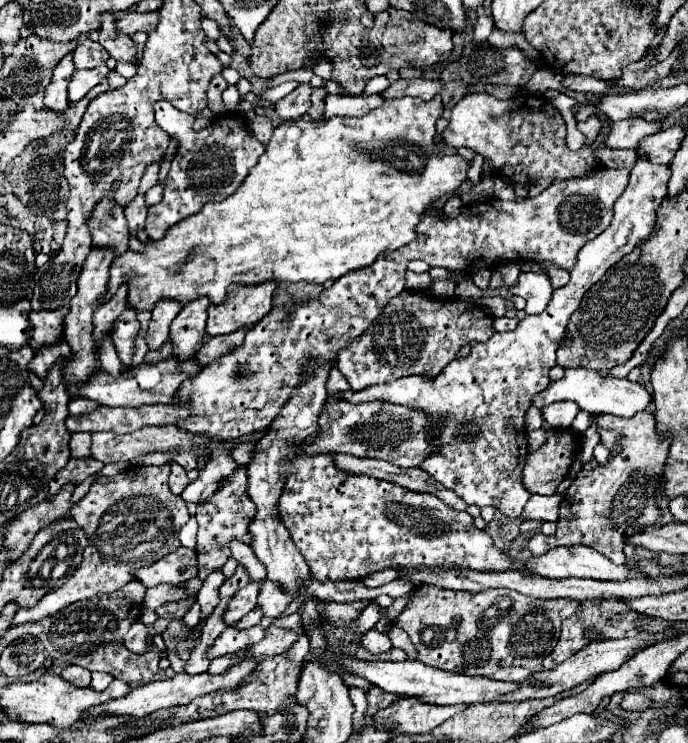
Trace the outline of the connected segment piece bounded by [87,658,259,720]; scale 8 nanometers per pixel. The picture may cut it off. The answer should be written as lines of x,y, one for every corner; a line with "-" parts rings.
243,658
243,662
235,664
235,666
229,666
223,674
209,674
209,672
203,672
203,674
187,674
187,672
181,672
181,674
175,674
173,678
165,678
165,680
155,680
151,684
143,684
143,686
137,686
133,688
125,698
119,698
119,700
109,700
105,704
99,704
95,708
91,708
91,712
87,712
87,716
97,716
101,712
109,712
113,716
119,716
119,714
125,714
125,716
131,716
133,720
139,720
139,718
145,718
161,708
173,708
173,706
183,706
183,704
189,704
191,700
199,698
199,696
205,696
205,694
211,694
211,692
217,692
217,690
223,690
223,688
235,688
235,684
241,684
247,676
251,676
251,672
255,672
255,664
259,664
257,660
247,660

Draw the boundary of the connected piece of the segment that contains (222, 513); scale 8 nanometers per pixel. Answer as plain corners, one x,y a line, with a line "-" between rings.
239,466
235,470
235,476
231,476
231,480
223,480
223,484
219,484
219,492
215,492
215,496
211,496
211,500
197,504
199,532
197,532
195,550
197,550
201,580
205,580
211,570
221,568
225,564
225,560
231,556
231,552
227,548
227,542
231,538
251,544
251,534
247,530
249,524
241,524
241,522
249,522
253,518
253,512
255,512
255,506
253,506
251,498
247,496
247,468
245,466

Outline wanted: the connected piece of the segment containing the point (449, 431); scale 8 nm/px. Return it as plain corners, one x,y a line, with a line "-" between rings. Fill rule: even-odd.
639,156
635,166
631,168
631,180
625,188
625,192
619,196
615,202
615,216
611,222
611,228
603,232
599,238
591,240
591,244
585,244
579,250
577,256
577,266
571,270
571,280
567,286
553,290
549,306
537,314
537,316
527,316
519,322
519,326
511,332
495,332
487,342
475,344
471,354
463,360
453,360
443,368
439,376
407,376
403,380
395,380
391,384
379,384
371,386
365,390
347,390
343,392
343,398
359,404
359,402
371,402
371,400
387,400
395,404
405,404
411,408
419,408
425,414
433,416
431,418
431,436
435,438
439,450
431,454
421,468
427,470
437,482
443,486
455,490
467,504
477,504
477,506
495,506
509,518
519,518
523,514
523,506
527,498
531,496
525,486
521,484
521,472
525,458
529,454
527,446
527,430
525,430
525,412
533,404
533,396
543,392
547,388
549,380
549,368
555,366
555,352
557,352
557,340
559,336
565,334
567,322
571,314
579,308
579,302
583,294
599,282
599,278
611,268
615,262
619,262
625,254
629,254
649,232
651,224
655,222
655,208
663,202
667,196
667,182
669,182
669,166
665,164
651,164
647,156

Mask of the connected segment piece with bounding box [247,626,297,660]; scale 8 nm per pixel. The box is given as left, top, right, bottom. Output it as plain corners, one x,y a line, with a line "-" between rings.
269,626
265,632
265,638
261,642
257,642
251,648
251,652
247,652
247,656
253,656
257,660
263,660
267,656
277,656
277,654
285,652
295,640
297,640
297,634

